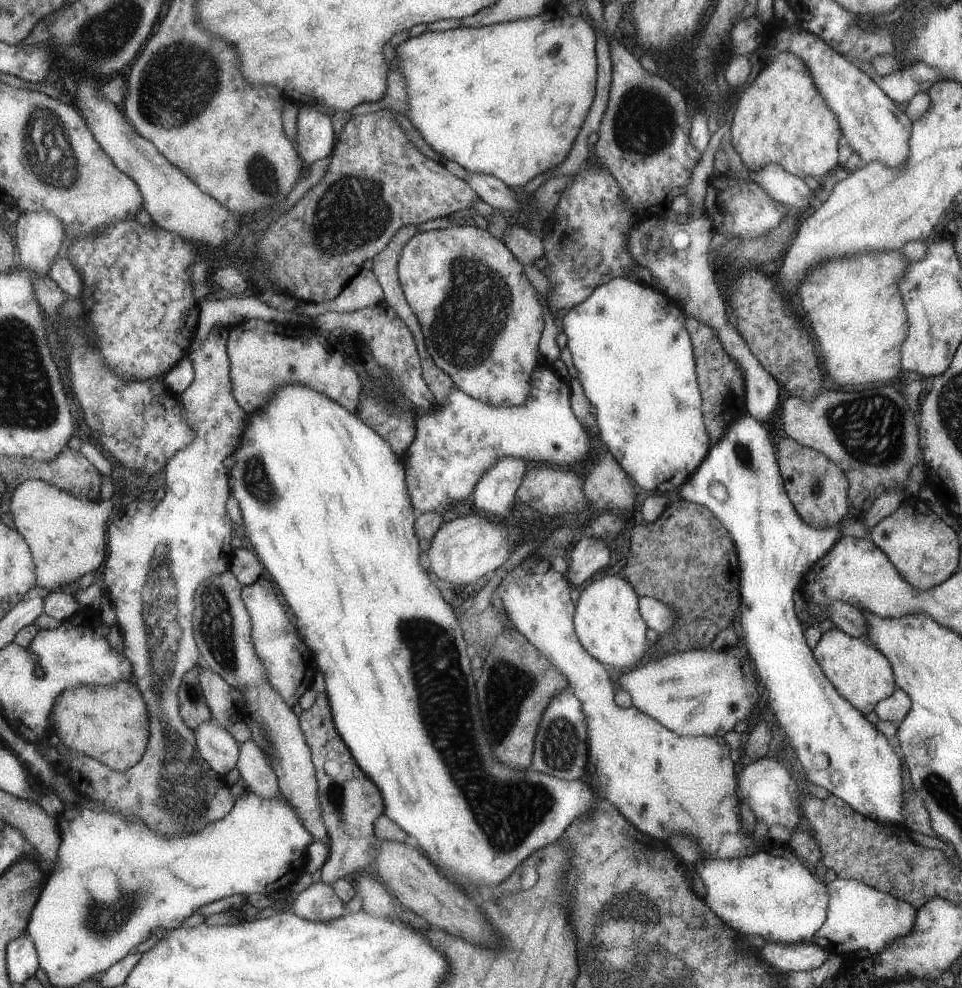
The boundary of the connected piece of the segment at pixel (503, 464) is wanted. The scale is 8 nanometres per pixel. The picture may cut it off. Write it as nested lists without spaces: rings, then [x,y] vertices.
[[[503,456],[489,470],[485,470],[479,482],[473,487],[472,504],[475,510],[483,515],[495,514],[509,522],[507,514],[511,514],[511,504],[515,498],[515,490],[525,474],[525,460]]]

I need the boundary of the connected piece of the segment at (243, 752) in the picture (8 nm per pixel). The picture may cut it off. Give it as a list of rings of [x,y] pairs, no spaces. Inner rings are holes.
[[[248,739],[239,744],[236,768],[243,779],[245,790],[265,800],[279,795],[271,765],[253,740]]]

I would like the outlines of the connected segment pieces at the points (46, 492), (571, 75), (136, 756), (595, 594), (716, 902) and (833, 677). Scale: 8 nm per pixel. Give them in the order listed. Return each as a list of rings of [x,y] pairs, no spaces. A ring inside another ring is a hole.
[[[31,479],[25,481],[25,484],[18,485],[10,501],[10,512],[15,527],[25,537],[25,540],[28,540],[32,549],[37,566],[37,586],[59,591],[61,586],[73,584],[89,572],[94,573],[105,562],[109,528],[107,527],[107,520],[111,514],[114,514],[117,506],[126,501],[121,496],[123,492],[125,490],[117,488],[117,494],[115,497],[111,497],[111,500],[92,501],[81,500],[81,497],[73,496],[72,492],[67,492],[65,489],[61,490],[53,484],[47,484],[44,480]]]
[[[557,1],[547,4],[539,15],[532,16],[528,19],[514,20],[511,22],[495,23],[485,25],[481,28],[458,27],[445,31],[421,31],[411,38],[407,38],[402,44],[397,46],[389,46],[389,55],[393,57],[397,64],[397,70],[402,70],[401,76],[405,78],[407,89],[407,118],[415,127],[415,130],[421,134],[421,138],[437,153],[439,156],[447,160],[451,160],[466,171],[473,174],[485,174],[485,176],[493,176],[506,184],[507,186],[524,186],[537,174],[542,174],[546,170],[553,169],[559,163],[563,162],[565,157],[575,140],[575,134],[591,106],[593,100],[593,90],[595,90],[595,78],[597,78],[597,60],[595,60],[595,32],[589,26],[587,18],[580,14],[577,18],[573,18],[567,14],[565,7]],[[559,104],[569,104],[571,112],[567,116],[565,122],[565,130],[563,124],[553,126],[551,124],[551,112],[559,106]]]
[[[130,680],[115,686],[89,684],[65,689],[54,708],[53,722],[65,747],[77,755],[81,752],[96,758],[116,771],[139,763],[148,742],[148,708],[140,690]]]
[[[604,576],[591,582],[579,594],[573,628],[576,628],[577,636],[588,652],[615,673],[635,666],[643,654],[649,651],[650,644],[645,638],[647,627],[640,610],[637,610],[635,589],[623,578]]]
[[[787,845],[765,846],[745,858],[701,858],[693,864],[704,883],[704,901],[737,935],[757,935],[766,942],[808,942],[827,918],[825,886],[795,858]]]
[[[837,627],[822,631],[813,647],[813,656],[823,669],[825,676],[833,683],[833,688],[849,704],[864,714],[875,711],[876,704],[896,690],[896,681],[891,662],[871,642],[849,636]]]

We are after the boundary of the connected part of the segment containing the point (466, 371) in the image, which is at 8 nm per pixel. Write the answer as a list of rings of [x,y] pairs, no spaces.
[[[456,221],[445,228],[445,230],[430,230],[427,232],[418,231],[413,234],[401,248],[399,252],[399,260],[397,260],[397,276],[401,290],[409,308],[413,310],[413,314],[417,317],[422,335],[425,350],[431,356],[431,360],[435,361],[435,366],[441,368],[449,378],[451,378],[452,386],[467,394],[467,396],[480,400],[483,404],[493,406],[521,406],[528,399],[532,390],[532,374],[536,370],[539,363],[542,362],[538,352],[538,342],[541,338],[541,330],[543,330],[543,308],[539,306],[539,300],[535,296],[535,290],[531,288],[531,284],[527,282],[527,278],[521,274],[521,266],[519,262],[513,258],[513,254],[503,246],[503,241],[497,240],[492,233],[481,230],[476,225],[466,226],[458,224]]]

